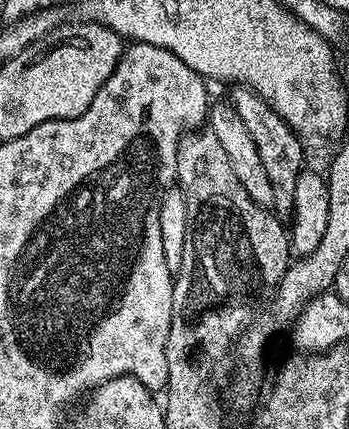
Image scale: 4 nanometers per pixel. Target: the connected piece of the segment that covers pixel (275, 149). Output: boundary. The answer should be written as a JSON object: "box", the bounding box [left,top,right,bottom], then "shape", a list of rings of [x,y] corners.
{"box":[229,86,305,218],"shape":[[[234,86],[229,99],[241,117],[241,121],[248,128],[253,138],[253,143],[257,146],[257,153],[264,164],[265,175],[268,176],[269,183],[272,184],[274,203],[272,210],[280,218],[288,218],[293,209],[293,194],[295,192],[297,179],[305,163],[303,163],[302,138],[292,131],[287,123],[267,101],[261,99],[250,86]]]}

